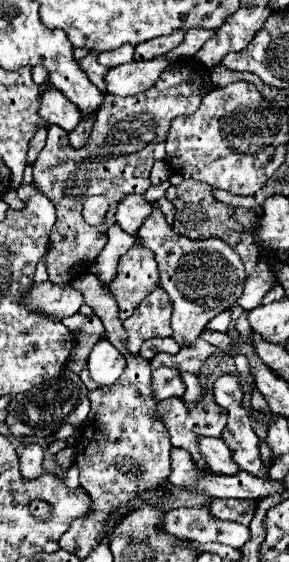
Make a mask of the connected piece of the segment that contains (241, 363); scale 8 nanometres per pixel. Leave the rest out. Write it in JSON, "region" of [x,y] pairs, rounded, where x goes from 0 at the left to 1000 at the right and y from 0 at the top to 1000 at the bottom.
{"region":[[[824,628],[810,641],[827,665],[851,674],[851,683],[869,694],[875,694],[879,687],[872,680],[872,667],[862,662],[858,646],[848,633],[841,628]]]}

